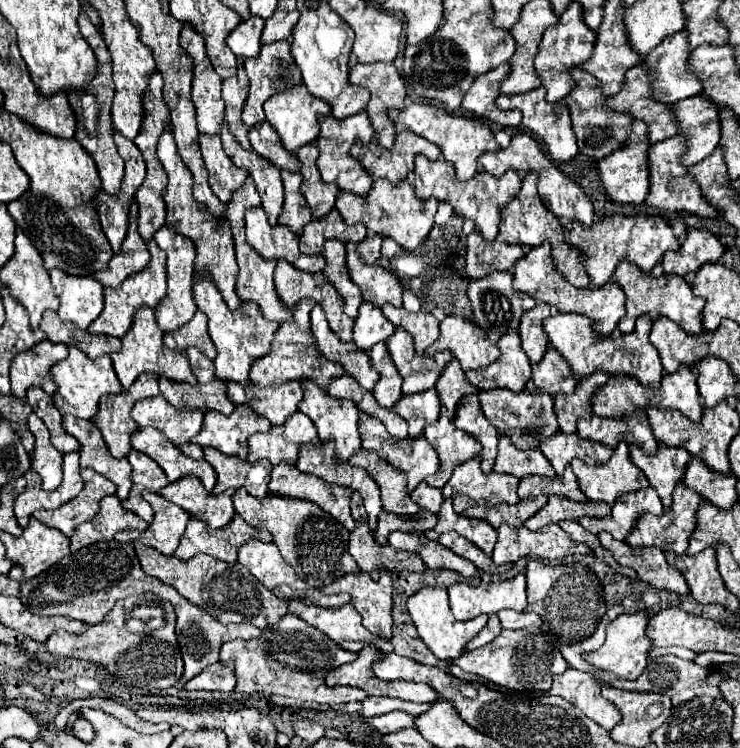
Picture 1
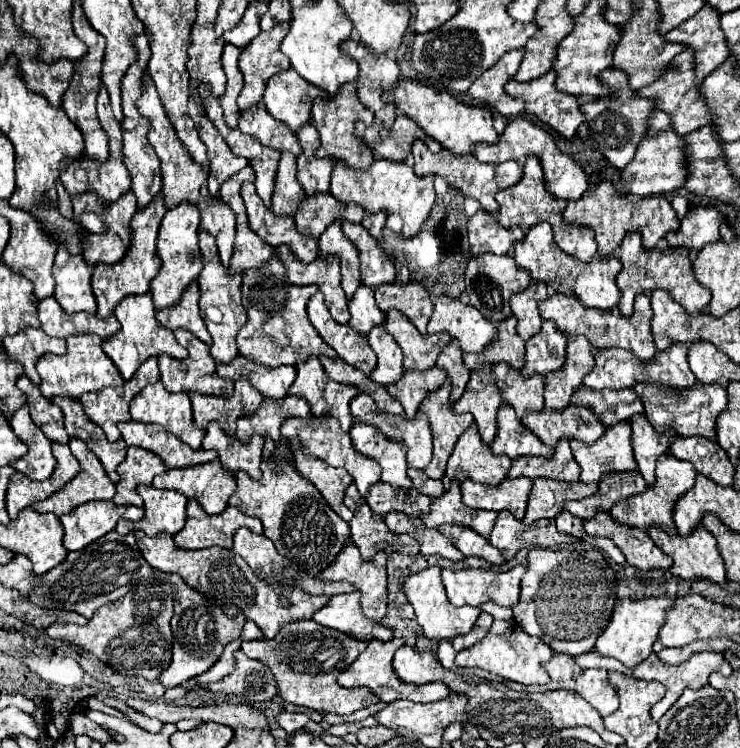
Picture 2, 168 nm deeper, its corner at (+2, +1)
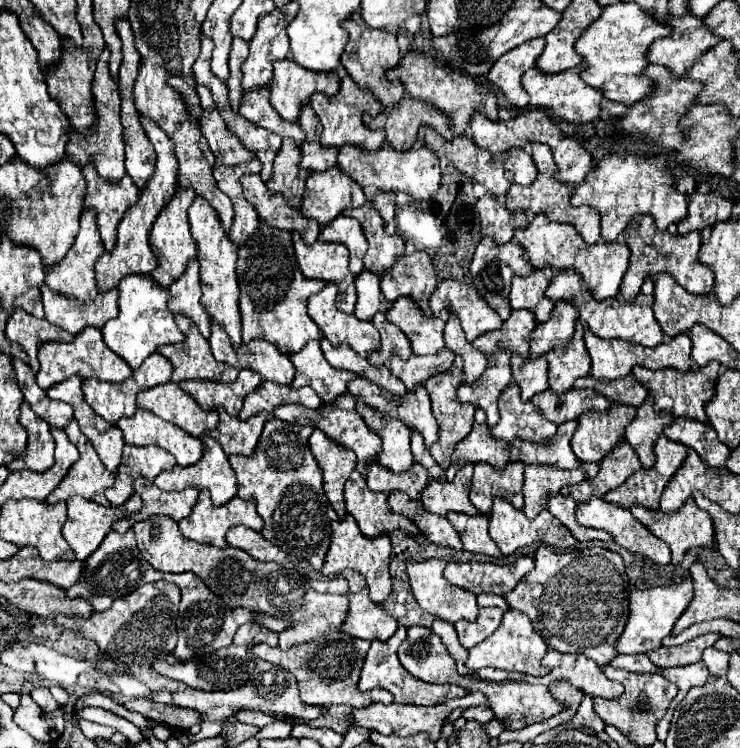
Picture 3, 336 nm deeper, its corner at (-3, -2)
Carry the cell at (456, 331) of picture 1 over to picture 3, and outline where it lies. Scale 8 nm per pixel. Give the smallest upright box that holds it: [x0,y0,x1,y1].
[430,278,502,342]

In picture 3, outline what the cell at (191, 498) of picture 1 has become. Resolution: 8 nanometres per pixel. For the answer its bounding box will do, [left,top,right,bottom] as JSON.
[154,436,238,506]

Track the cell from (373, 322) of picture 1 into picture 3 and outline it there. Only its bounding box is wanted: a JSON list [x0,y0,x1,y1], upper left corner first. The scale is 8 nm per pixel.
[354,270,392,320]

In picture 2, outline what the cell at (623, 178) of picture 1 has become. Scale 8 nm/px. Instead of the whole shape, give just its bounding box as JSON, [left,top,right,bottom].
[621,111,687,197]

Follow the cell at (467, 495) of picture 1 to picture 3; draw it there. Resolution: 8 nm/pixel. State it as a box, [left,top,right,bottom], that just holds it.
[452,408,508,468]

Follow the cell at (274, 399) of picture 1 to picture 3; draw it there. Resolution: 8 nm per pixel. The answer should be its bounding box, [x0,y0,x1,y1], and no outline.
[210,322,294,384]

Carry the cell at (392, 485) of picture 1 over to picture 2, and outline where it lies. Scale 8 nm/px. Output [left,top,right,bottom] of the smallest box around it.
[351,423,411,491]

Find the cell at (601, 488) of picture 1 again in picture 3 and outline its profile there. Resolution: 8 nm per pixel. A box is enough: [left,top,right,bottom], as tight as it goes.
[572,404,636,462]

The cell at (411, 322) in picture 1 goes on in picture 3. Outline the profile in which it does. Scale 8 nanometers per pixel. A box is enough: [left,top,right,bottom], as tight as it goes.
[382,252,438,314]

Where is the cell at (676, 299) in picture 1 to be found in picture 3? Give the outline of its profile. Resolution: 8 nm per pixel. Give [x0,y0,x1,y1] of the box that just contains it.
[620,214,714,300]

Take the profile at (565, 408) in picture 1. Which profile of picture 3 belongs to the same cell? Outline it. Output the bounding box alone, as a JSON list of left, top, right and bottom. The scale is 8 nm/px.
[546,322,590,394]

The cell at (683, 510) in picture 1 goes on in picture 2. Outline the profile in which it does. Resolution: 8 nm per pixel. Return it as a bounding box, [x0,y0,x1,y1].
[611,455,697,537]

